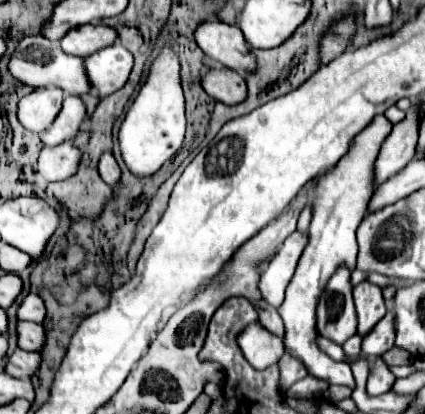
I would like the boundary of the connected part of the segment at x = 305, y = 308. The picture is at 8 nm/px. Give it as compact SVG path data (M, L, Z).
M376 116L376 120L352 140L352 152L336 164L336 168L328 170L318 178L316 184L316 196L312 198L312 222L308 228L308 244L300 256L296 274L286 290L286 300L278 308L278 314L284 320L286 326L286 338L284 344L290 350L292 356L300 358L302 364L308 368L312 376L324 378L330 384L344 384L344 386L356 386L356 380L352 376L350 364L336 362L328 358L324 352L316 346L316 302L320 294L324 292L324 286L328 278L334 274L334 270L342 264L348 268L356 266L356 228L360 226L360 220L366 214L368 200L374 194L372 192L372 160L376 160L376 152L380 152L380 144L386 140L388 132L392 130L392 122L386 116Z

